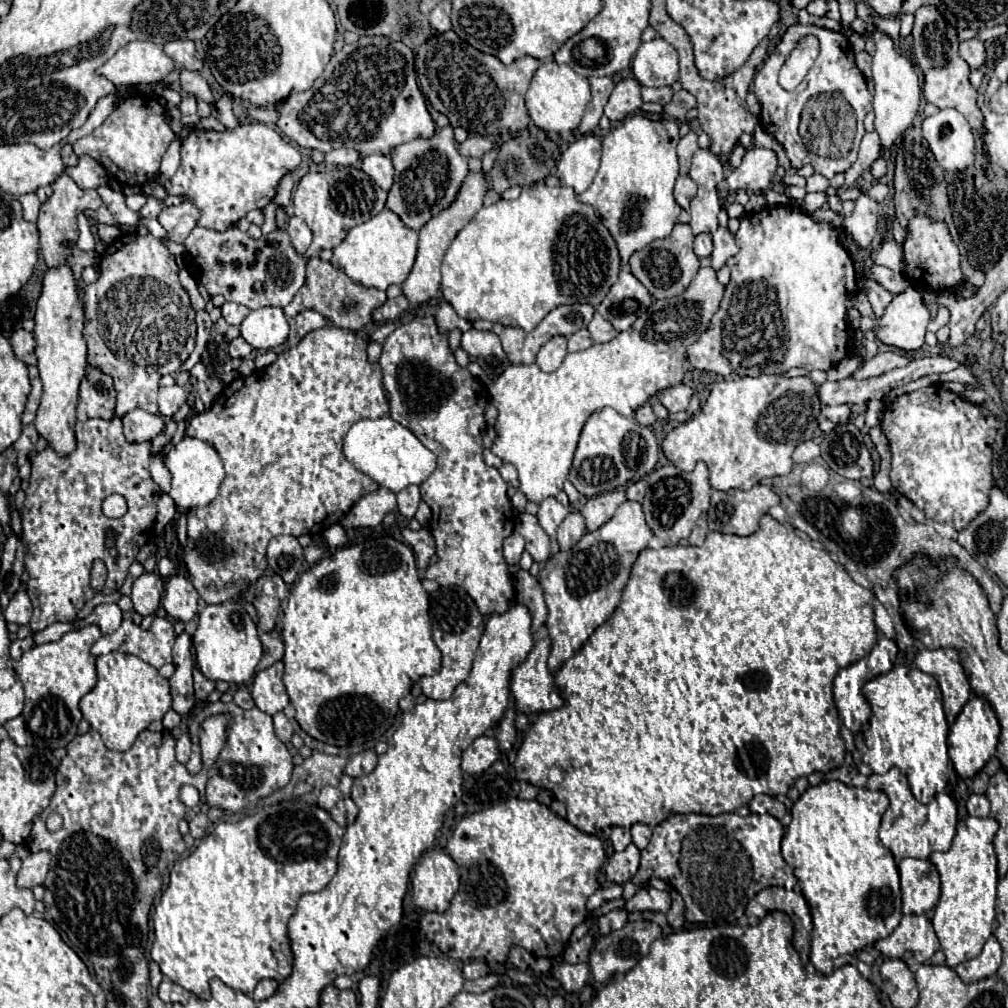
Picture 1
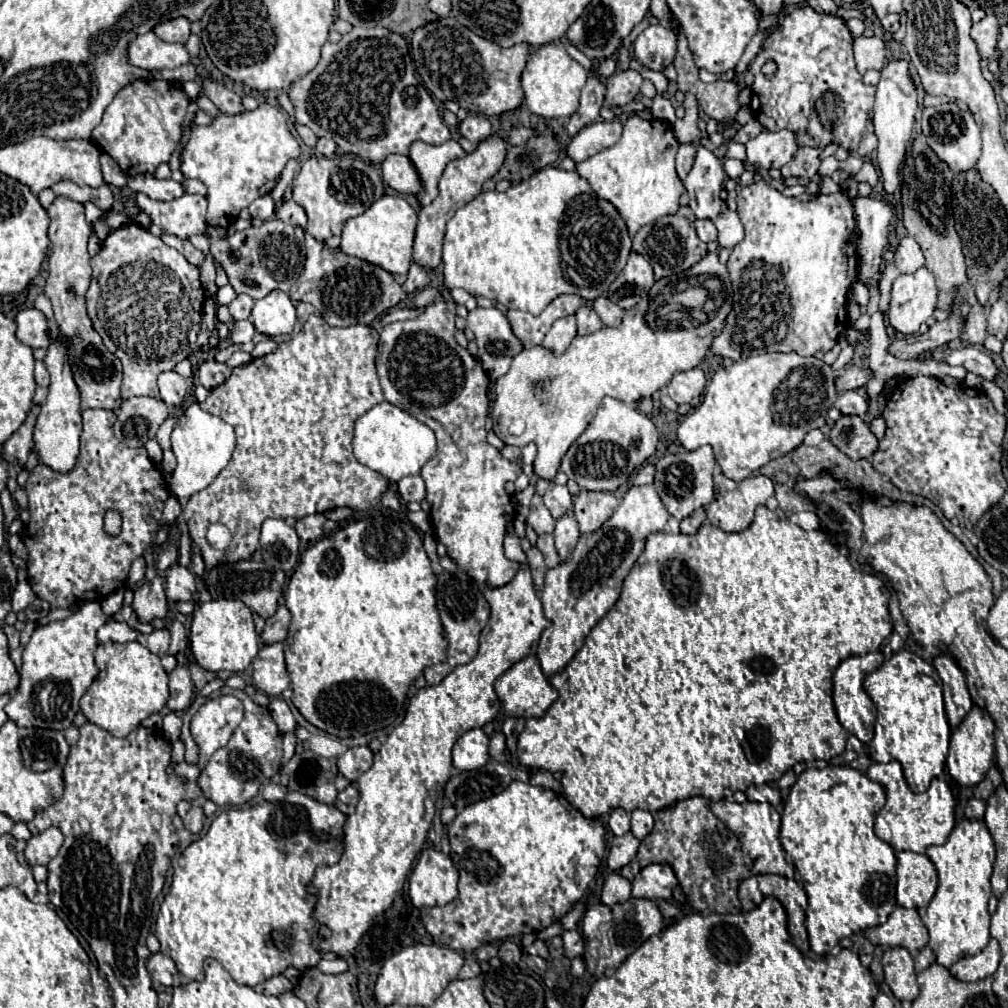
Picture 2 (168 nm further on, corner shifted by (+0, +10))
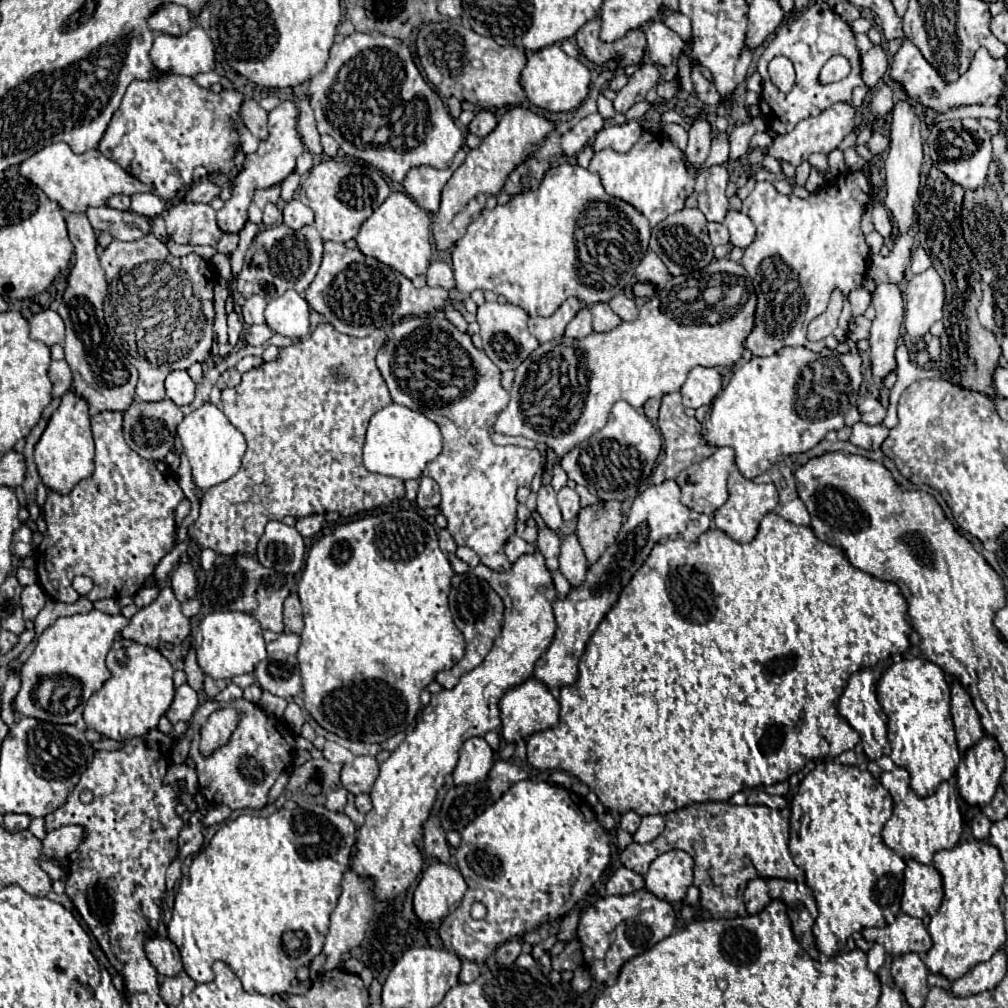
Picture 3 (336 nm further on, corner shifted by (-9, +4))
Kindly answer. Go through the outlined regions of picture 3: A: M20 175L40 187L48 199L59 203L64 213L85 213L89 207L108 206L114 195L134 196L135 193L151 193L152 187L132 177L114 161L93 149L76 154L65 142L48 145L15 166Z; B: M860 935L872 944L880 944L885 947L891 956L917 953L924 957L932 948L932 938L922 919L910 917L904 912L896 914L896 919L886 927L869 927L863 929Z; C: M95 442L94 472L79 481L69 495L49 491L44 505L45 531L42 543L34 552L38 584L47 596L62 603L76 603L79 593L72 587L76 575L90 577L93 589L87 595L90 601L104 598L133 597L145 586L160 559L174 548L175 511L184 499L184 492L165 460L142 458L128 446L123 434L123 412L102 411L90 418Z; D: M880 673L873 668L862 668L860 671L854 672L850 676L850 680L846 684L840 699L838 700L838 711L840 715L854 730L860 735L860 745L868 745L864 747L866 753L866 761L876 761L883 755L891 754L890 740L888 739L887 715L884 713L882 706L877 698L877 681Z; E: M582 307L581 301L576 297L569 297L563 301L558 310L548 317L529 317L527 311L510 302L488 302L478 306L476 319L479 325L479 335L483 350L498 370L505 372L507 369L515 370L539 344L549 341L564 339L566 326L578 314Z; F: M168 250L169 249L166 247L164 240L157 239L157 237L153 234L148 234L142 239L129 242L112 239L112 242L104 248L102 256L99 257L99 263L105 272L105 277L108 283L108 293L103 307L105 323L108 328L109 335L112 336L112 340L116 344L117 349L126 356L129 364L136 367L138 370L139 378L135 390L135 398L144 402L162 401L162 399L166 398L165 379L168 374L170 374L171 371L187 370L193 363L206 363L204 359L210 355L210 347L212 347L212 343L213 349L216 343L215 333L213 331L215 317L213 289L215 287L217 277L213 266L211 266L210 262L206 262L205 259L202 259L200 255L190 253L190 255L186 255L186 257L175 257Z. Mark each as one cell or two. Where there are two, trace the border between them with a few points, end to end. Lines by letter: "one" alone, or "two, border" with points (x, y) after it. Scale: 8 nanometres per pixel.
A: one
B: one
C: one
D: one
E: two, border (529, 317), (526, 324), (527, 328), (539, 343)
F: one

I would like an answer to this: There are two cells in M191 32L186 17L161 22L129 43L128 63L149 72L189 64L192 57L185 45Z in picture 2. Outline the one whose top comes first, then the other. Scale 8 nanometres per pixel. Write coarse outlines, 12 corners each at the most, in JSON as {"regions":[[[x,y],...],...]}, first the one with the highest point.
{"regions":[[[186,17],[161,22],[152,31],[166,43],[186,45]],[[137,35],[128,63],[149,72],[186,65],[185,45]]]}

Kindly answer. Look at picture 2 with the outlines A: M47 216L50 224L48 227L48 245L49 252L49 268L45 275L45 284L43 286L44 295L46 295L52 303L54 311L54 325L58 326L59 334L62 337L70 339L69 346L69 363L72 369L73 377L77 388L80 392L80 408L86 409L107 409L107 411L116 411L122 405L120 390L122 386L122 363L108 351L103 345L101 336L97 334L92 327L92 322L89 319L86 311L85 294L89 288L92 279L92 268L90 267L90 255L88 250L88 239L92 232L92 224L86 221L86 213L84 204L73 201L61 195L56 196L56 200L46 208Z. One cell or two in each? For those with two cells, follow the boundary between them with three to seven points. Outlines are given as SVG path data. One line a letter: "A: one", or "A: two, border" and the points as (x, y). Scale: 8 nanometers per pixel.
A: one

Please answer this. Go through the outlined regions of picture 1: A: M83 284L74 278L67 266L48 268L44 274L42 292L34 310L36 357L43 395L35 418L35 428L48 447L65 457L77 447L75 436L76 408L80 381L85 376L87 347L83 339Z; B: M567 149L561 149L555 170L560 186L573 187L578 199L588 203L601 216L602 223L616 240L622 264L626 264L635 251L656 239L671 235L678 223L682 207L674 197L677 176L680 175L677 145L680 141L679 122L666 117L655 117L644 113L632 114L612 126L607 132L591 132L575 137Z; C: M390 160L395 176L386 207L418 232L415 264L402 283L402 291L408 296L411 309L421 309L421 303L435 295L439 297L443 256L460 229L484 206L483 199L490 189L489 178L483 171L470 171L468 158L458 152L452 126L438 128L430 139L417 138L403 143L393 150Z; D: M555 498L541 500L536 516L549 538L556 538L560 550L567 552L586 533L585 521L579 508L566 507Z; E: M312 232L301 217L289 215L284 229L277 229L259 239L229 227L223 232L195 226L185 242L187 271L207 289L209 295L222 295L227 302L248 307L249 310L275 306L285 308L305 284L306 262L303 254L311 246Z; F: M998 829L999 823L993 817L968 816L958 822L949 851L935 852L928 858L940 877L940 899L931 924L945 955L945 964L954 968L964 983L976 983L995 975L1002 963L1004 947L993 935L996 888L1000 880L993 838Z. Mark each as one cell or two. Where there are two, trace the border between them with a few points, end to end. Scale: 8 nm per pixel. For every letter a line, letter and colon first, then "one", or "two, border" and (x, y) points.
A: one
B: two, border (602, 133), (601, 154), (596, 173), (589, 185), (578, 195)
C: two, border (469, 169), (453, 200), (434, 214), (417, 231)
D: two, border (572, 508), (556, 528), (556, 537)
E: two, border (283, 229), (290, 238), (292, 246), (302, 254)
F: two, border (992, 933), (976, 956), (960, 962), (954, 968)

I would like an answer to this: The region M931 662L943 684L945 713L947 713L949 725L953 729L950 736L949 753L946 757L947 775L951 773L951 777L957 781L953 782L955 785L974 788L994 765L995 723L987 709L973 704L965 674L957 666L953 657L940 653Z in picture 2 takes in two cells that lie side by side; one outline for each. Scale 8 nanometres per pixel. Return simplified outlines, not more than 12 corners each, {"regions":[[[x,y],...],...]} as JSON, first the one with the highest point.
{"regions":[[[953,657],[932,659],[943,684],[952,729],[974,705]],[[973,705],[952,730],[947,775],[974,788],[994,765],[995,723]]]}

